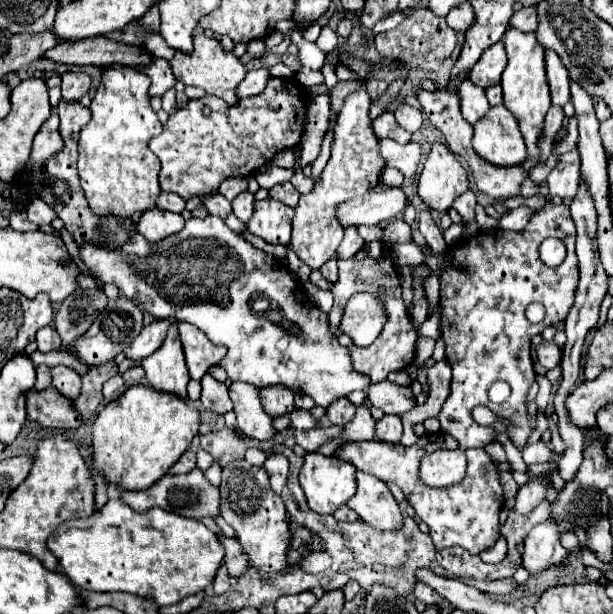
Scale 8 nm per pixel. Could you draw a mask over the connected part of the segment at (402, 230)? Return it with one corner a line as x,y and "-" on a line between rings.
395,219
383,227
383,239
385,243
401,245
401,243
415,243
411,235
411,227
403,223
403,219

